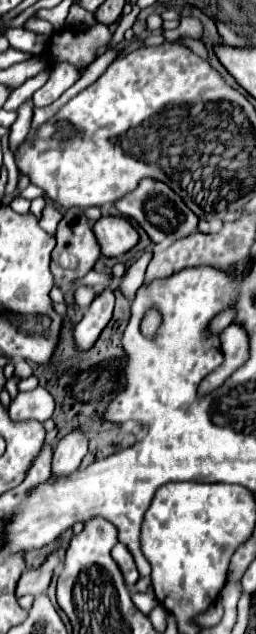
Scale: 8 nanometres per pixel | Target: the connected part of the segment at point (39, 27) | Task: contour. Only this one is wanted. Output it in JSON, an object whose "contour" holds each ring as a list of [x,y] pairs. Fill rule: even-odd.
{"contour":[[[31,17],[25,23],[25,29],[31,29],[35,33],[45,33],[45,35],[51,35],[53,33],[53,25],[49,21],[43,21],[43,19],[37,19],[37,17]]]}

